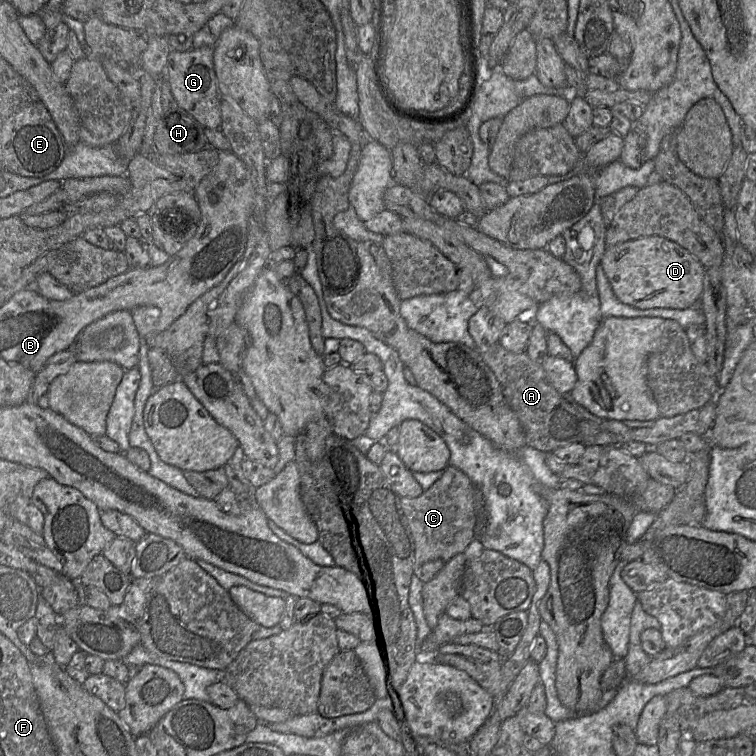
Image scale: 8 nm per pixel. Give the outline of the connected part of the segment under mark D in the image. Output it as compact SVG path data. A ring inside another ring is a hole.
M660 236L607 246L600 264L618 300L637 309L688 309L699 304L706 268L688 250Z

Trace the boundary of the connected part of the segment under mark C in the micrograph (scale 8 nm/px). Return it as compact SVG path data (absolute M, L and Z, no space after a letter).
M448 465L442 476L420 496L401 498L415 543L414 574L423 583L433 579L453 556L463 553L477 536L474 487L466 474Z

